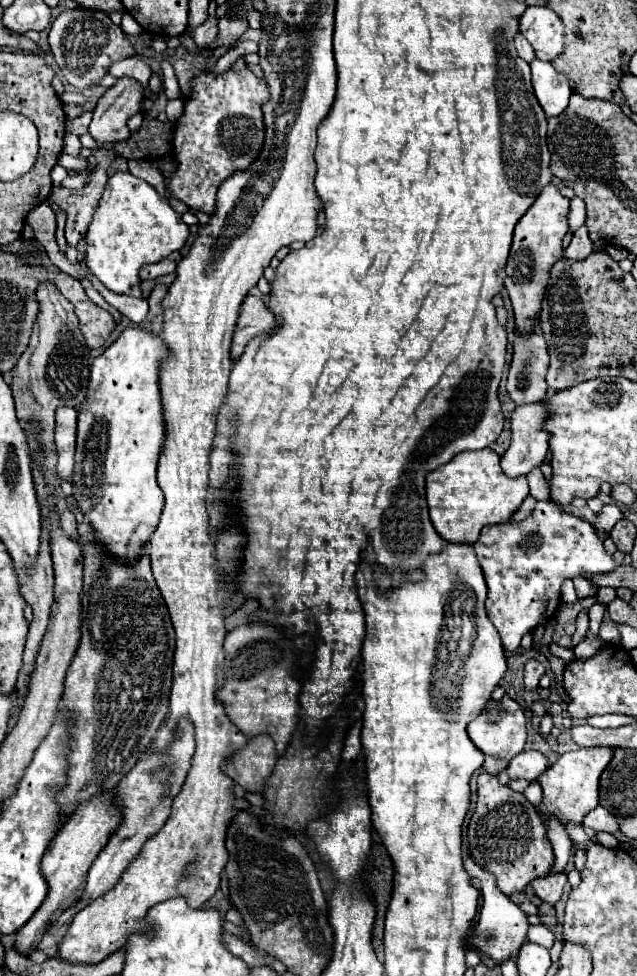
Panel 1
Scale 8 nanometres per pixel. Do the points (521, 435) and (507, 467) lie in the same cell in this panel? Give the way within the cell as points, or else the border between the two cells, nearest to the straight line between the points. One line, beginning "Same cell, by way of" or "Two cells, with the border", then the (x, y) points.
Same cell, by way of (514, 451)

